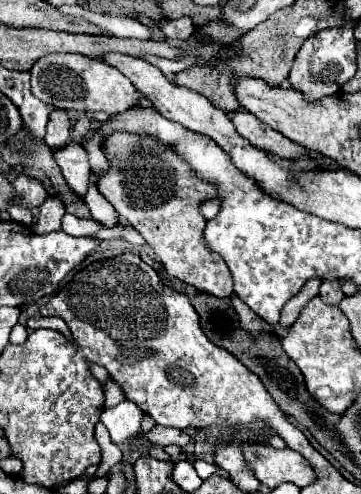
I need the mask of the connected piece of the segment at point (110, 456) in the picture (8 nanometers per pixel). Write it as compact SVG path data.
M100 421L95 426L95 437L102 452L96 477L104 477L114 465L122 461L123 453L116 444L112 443L108 430Z

